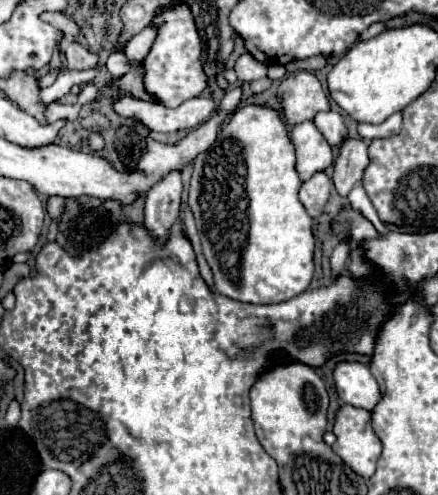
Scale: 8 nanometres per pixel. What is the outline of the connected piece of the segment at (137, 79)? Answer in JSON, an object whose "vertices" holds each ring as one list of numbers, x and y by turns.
{"vertices":[[141,66,139,68,131,68,131,72,127,72,125,76,107,82,107,86,117,90,117,92,141,98,141,100,151,100,151,96,147,94,147,90,143,86,143,68]]}

